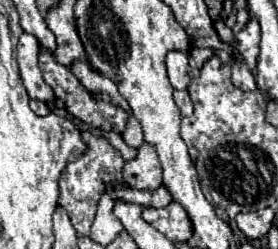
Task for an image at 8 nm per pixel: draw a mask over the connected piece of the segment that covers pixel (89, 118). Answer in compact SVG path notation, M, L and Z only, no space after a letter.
M42 50L42 52L40 52L40 68L42 68L42 72L44 72L44 80L52 86L52 90L54 90L56 98L60 98L60 100L64 100L64 102L66 102L66 110L68 110L70 114L74 114L74 116L76 116L76 118L80 118L82 122L90 124L92 128L100 128L102 132L112 132L112 130L114 130L114 132L118 132L118 134L122 134L122 132L124 132L128 114L126 114L124 110L120 110L120 108L116 108L112 102L92 100L90 92L88 92L88 90L84 90L84 86L76 80L76 76L70 72L70 68L66 68L66 66L58 64L58 62L56 62L56 58L54 58L48 50Z

